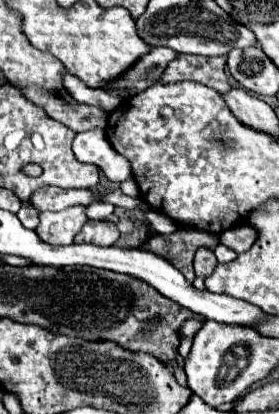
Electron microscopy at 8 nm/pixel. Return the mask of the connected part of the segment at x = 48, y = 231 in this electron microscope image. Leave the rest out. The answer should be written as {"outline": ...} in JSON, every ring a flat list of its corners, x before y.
{"outline":[[82,205,68,207,64,211,40,213,40,225,36,233,50,245,68,245,80,233,87,221,86,208]]}

